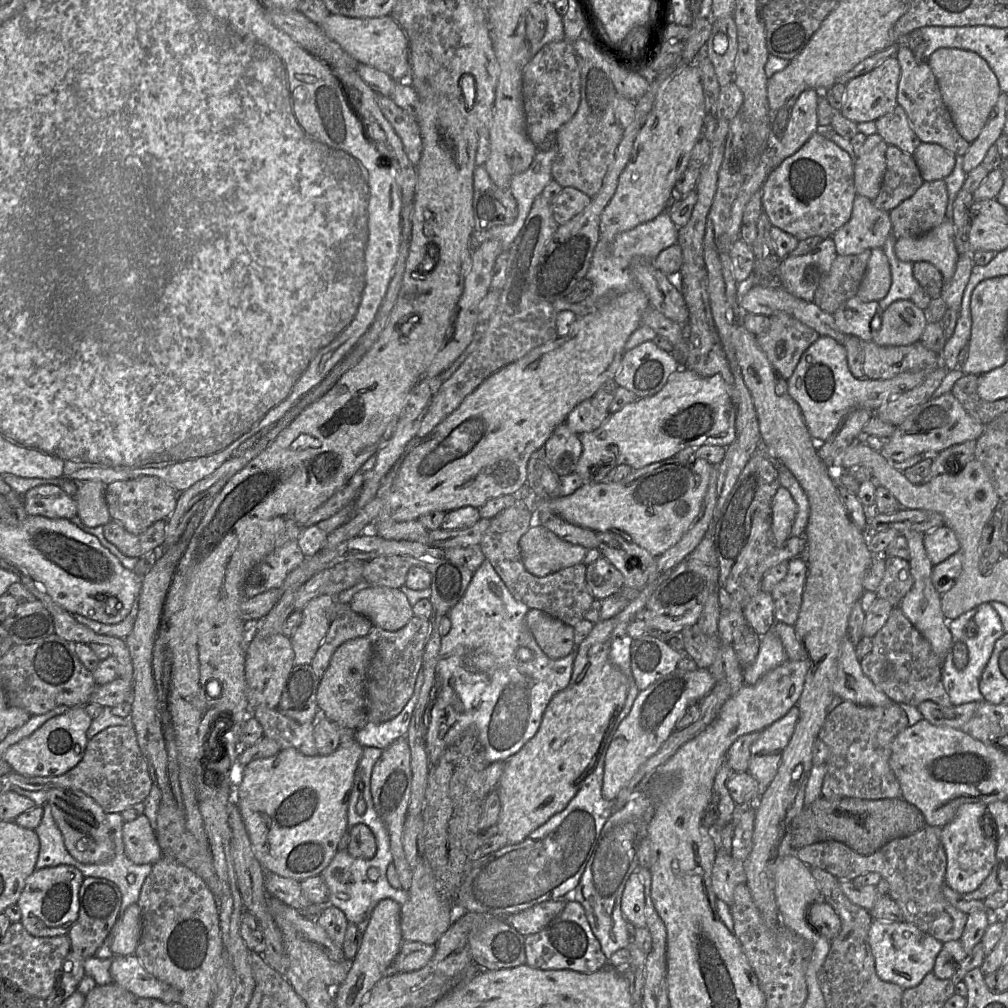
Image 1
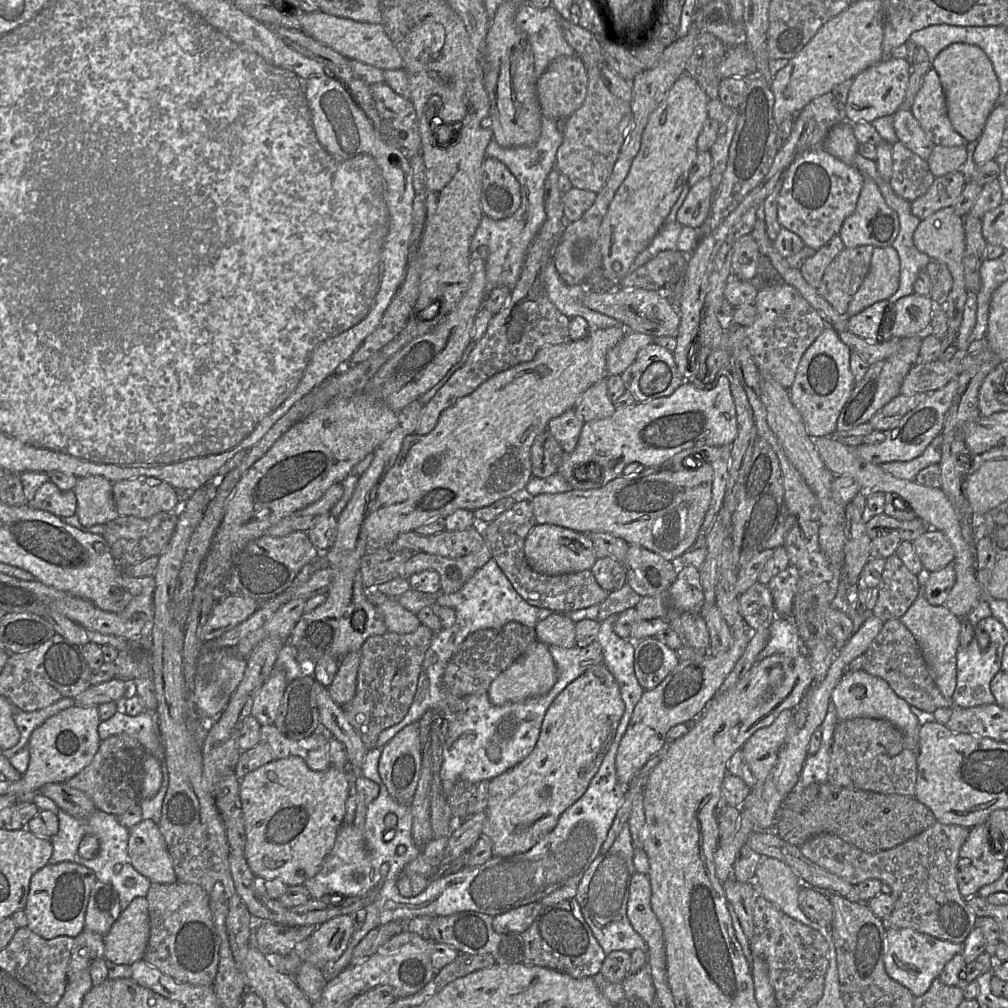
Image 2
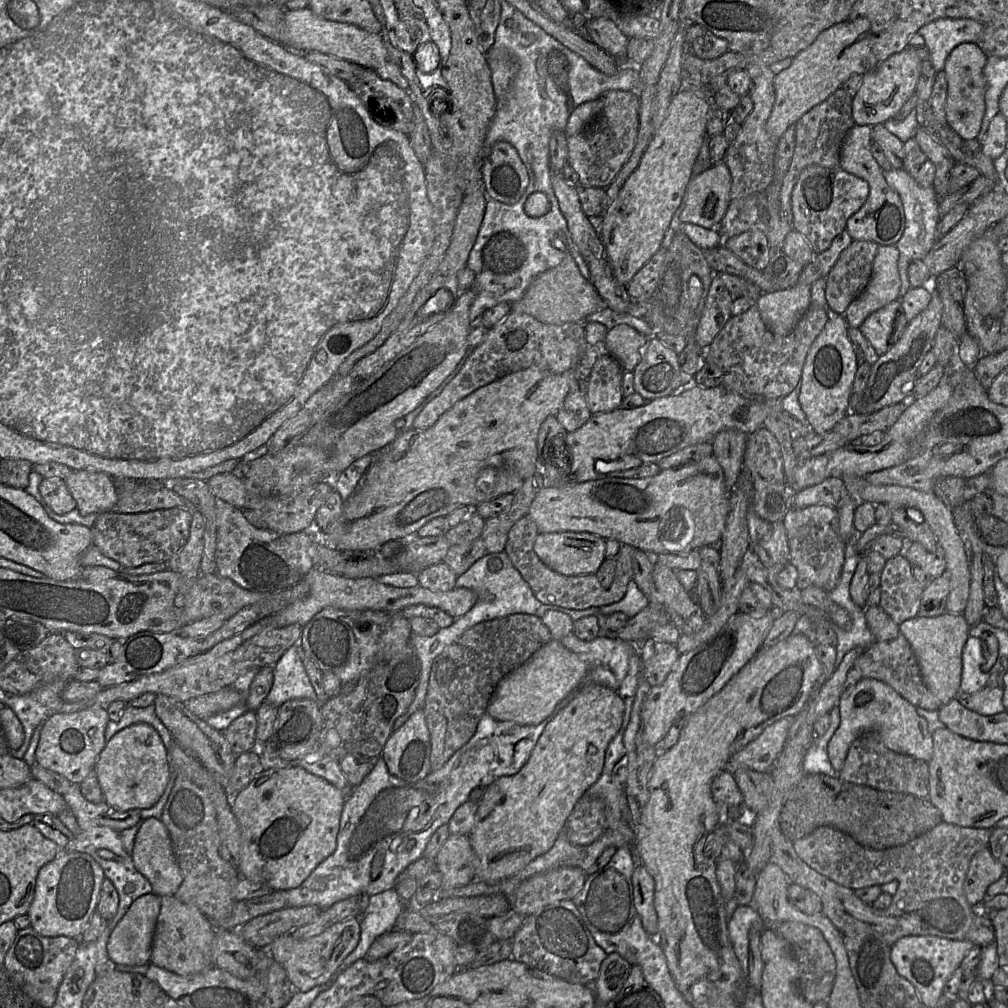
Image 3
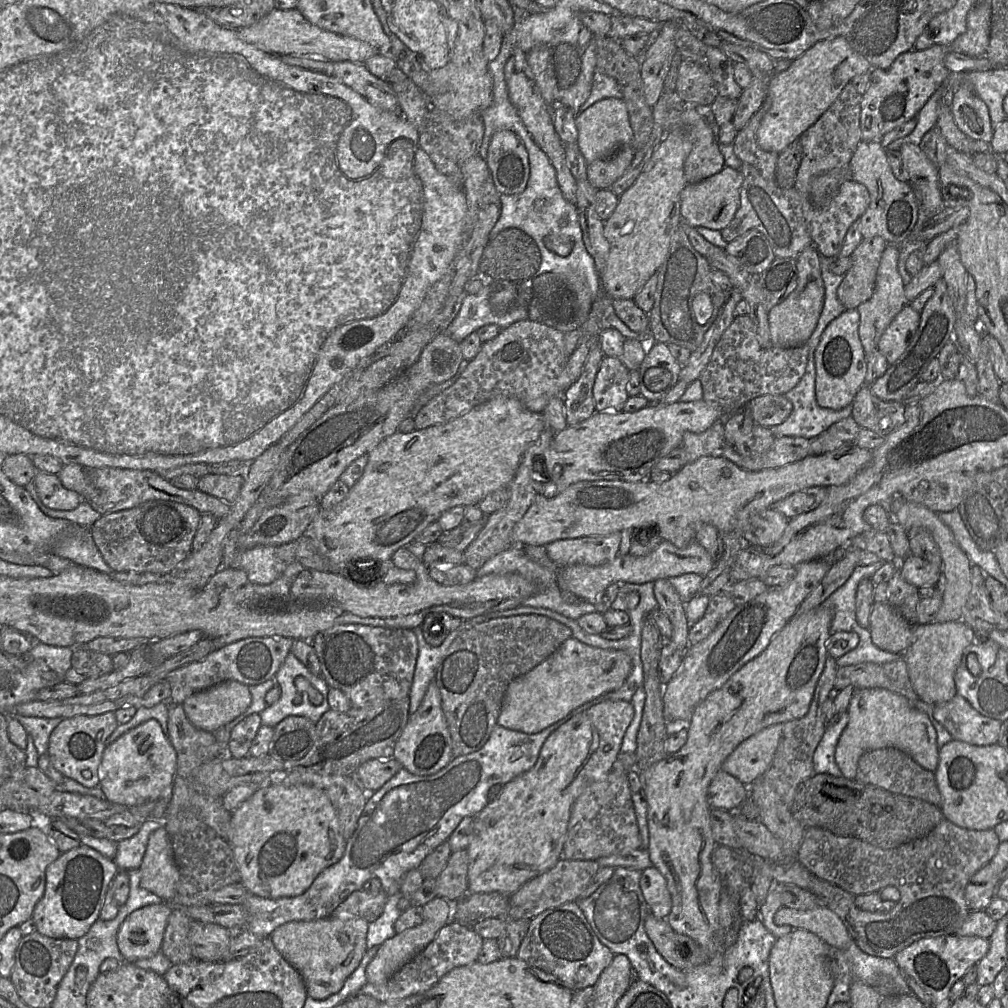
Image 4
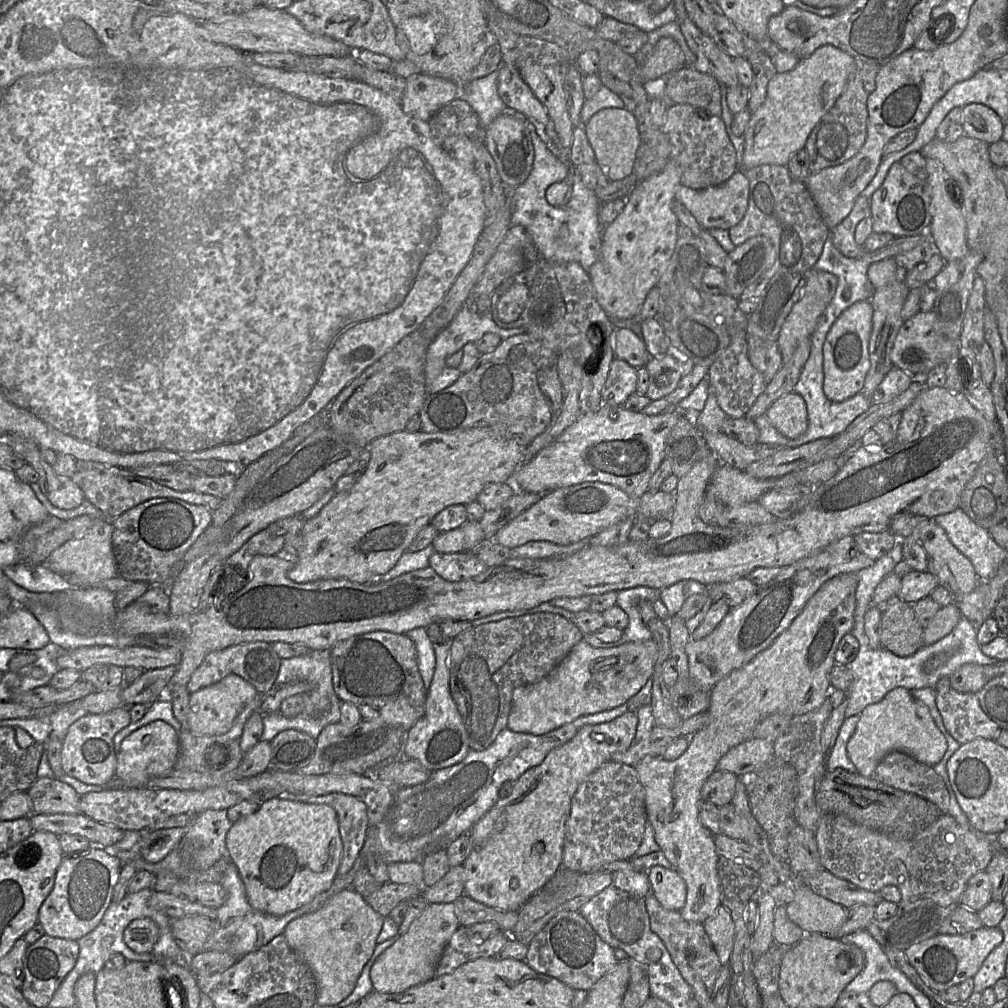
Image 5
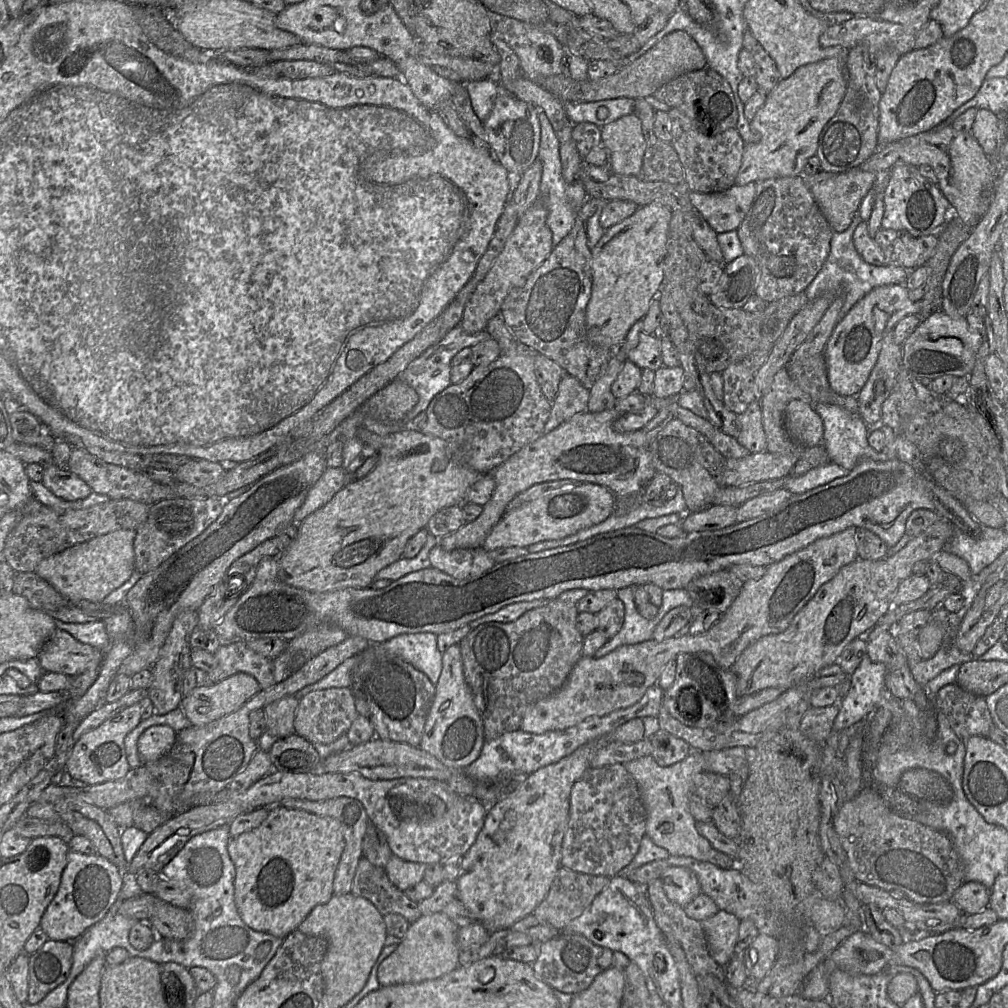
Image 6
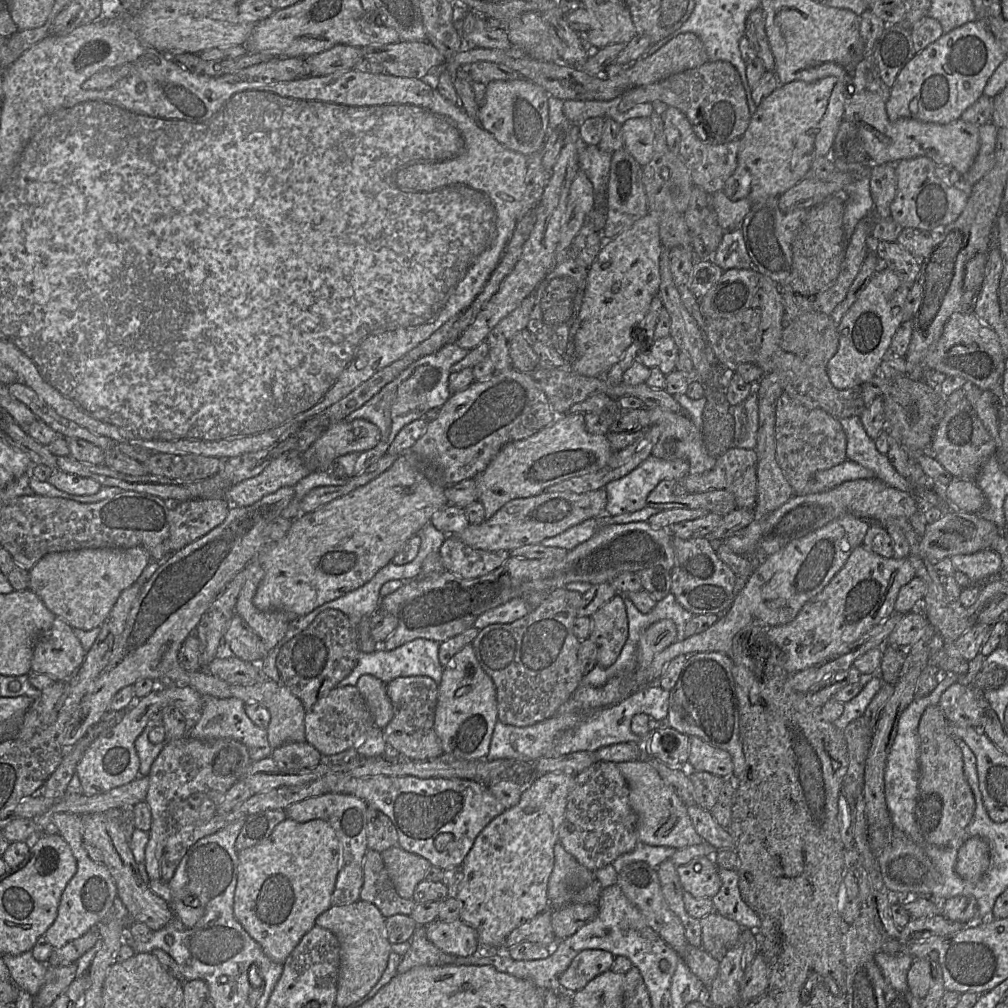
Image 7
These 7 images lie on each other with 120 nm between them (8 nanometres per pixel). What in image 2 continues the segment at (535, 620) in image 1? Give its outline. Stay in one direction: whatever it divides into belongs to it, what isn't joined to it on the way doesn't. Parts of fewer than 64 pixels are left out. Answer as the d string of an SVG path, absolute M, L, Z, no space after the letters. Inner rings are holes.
M553 613L538 621L536 637L548 646L572 648L576 645L575 623L566 614Z

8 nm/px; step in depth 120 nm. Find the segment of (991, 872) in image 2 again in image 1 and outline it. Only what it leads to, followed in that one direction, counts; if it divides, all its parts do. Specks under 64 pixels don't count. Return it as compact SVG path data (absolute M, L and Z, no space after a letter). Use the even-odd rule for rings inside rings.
M983 803L963 804L952 821L941 828L941 841L947 856L945 884L961 895L976 890L989 876L996 861L997 841L992 833L993 826L987 827L985 821L981 821L986 811Z

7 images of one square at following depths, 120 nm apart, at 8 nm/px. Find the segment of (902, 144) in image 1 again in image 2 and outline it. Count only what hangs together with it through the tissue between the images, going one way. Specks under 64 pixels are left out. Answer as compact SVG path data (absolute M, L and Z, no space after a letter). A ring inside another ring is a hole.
M900 108L892 117L898 141L927 161L935 144L927 137L913 113Z

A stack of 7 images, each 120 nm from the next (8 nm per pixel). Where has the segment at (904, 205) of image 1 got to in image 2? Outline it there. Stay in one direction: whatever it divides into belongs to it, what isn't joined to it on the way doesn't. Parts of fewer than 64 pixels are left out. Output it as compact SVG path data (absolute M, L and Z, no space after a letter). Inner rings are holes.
M960 170L936 177L929 189L911 202L911 212L926 219L942 208L953 206L966 183Z

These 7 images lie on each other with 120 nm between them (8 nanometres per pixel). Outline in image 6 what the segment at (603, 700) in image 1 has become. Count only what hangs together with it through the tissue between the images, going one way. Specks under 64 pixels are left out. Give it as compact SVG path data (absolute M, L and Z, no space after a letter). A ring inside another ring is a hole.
M634 718L620 725L610 735L577 748L556 763L539 768L531 773L516 793L501 798L488 812L484 825L473 845L464 855L464 870L456 881L457 897L466 909L489 933L509 929L517 921L532 915L535 908L545 899L553 880L560 869L562 844L570 817L570 795L576 781L590 768L593 753L602 744L611 742L635 743L644 739L642 718Z

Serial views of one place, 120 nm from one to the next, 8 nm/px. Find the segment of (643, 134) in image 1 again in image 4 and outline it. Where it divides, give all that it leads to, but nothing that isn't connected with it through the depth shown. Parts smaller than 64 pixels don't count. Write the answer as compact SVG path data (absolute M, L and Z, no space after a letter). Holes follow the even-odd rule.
M665 135L636 181L619 196L616 208L604 221L609 254L599 279L603 295L610 299L634 299L662 265L671 237L681 222L680 193L687 184L683 167L691 149L688 138Z

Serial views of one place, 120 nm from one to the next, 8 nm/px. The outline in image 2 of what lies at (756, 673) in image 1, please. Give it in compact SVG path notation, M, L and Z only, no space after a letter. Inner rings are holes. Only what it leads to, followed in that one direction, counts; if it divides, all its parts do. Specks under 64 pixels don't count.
M776 617L768 630L768 641L758 654L757 661L761 661L773 654L797 656L804 653L804 642L799 636L797 626L790 618Z

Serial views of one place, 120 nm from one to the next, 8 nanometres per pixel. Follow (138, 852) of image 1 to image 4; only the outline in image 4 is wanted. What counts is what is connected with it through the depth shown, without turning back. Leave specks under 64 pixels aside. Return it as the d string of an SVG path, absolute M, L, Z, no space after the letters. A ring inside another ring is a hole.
M165 826L150 834L138 870L143 888L156 894L165 902L171 901L179 882L179 871L174 861L172 843Z

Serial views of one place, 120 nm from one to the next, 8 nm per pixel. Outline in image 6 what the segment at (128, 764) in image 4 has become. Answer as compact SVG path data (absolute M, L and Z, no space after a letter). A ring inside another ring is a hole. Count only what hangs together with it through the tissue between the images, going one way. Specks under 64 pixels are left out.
M156 725L145 730L138 739L137 748L144 765L165 756L175 743L176 732L169 726Z

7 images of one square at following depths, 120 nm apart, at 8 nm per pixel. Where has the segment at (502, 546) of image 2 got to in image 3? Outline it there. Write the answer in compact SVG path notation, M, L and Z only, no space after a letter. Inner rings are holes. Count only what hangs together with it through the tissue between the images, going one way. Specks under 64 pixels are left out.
M528 514L524 515L509 530L504 552L541 603L574 610L584 610L591 607L607 606L620 601L624 597L627 585L633 577L632 564L635 547L627 544L621 545L616 557L617 568L614 581L609 588L604 588L595 574L564 576L546 566L533 549L538 534L537 526L531 517Z

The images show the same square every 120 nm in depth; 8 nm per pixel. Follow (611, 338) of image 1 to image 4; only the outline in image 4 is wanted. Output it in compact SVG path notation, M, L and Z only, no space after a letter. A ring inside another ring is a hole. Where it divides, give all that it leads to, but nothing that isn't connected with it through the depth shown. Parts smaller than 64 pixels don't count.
M498 396L498 397L495 397L491 400L477 406L476 408L472 409L471 411L467 412L466 414L459 416L457 418L454 418L454 419L452 419L446 423L437 424L434 426L429 426L425 429L415 429L412 432L408 432L408 433L396 431L394 434L383 439L375 448L373 448L369 452L369 461L368 461L368 463L364 469L364 472L363 472L362 476L360 477L360 479L349 489L349 492L348 492L348 495L346 496L346 498L330 509L326 509L326 510L319 509L317 516L315 517L313 522L311 523L311 527L309 528L308 533L310 534L310 536L315 541L315 544L316 544L318 550L320 551L320 553L322 555L324 555L334 566L335 571L330 571L330 572L342 572L344 575L349 575L352 577L352 573L354 574L354 568L356 566L360 566L360 568L361 568L361 566L364 566L364 565L365 566L363 568L371 568L373 566L378 566L378 563L381 563L381 562L387 561L387 560L391 560L392 555L394 554L394 552L397 549L399 549L400 547L408 545L411 541L413 541L415 539L415 537L418 534L420 534L430 523L436 521L440 517L440 515L443 512L445 512L446 510L453 508L453 507L456 507L456 506L477 505L477 503L480 502L480 500L482 500L490 492L493 492L497 489L509 486L510 483L512 482L515 474L516 474L516 471L518 469L518 466L521 462L521 459L522 459L524 453L539 438L539 436L543 430L544 430L544 421L543 421L543 414L542 413L536 413L536 412L532 412L532 411L528 410L523 405L523 403L515 397Z

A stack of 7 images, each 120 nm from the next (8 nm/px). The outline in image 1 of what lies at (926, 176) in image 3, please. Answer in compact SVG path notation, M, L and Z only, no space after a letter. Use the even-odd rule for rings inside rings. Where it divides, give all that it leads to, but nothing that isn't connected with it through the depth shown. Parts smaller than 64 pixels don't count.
M894 145L886 150L886 170L874 205L889 212L911 197L924 183L914 157Z

